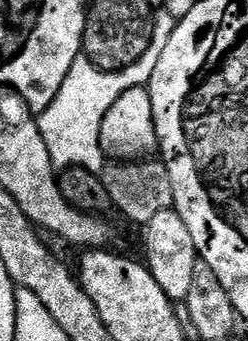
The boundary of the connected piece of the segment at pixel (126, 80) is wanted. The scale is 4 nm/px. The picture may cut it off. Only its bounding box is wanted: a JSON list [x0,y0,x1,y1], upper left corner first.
[38,18,177,172]

